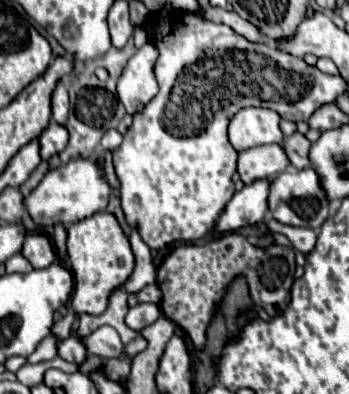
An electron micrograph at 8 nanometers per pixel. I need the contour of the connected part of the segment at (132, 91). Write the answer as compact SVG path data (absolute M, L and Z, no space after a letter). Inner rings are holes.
M146 42L124 66L116 90L128 114L136 114L156 96L158 92L158 84L154 78L156 58L158 58L156 48L150 42Z

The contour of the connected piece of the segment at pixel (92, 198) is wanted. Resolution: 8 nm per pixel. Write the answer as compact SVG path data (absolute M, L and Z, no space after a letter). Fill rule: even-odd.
M74 158L66 166L50 170L40 184L28 196L24 196L24 208L36 226L68 226L96 212L104 212L108 206L108 196L110 184L104 180L104 168L96 160Z

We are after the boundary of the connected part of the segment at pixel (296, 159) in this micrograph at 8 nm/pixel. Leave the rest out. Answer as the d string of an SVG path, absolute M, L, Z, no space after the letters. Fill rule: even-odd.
M294 132L292 136L286 136L280 146L284 148L290 164L298 170L302 168L308 168L310 166L310 160L308 160L308 150L310 150L310 142L306 140L304 134L300 132Z

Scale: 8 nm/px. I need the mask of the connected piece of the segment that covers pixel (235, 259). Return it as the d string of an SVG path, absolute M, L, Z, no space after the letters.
M234 232L218 236L206 244L178 246L156 268L156 284L162 290L160 310L166 318L186 330L196 348L202 348L206 328L234 276L246 274L254 304L262 306L270 316L278 316L288 304L288 294L294 284L294 268L296 262L292 248L272 244L270 248L262 250L248 244L244 236Z

